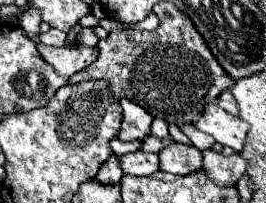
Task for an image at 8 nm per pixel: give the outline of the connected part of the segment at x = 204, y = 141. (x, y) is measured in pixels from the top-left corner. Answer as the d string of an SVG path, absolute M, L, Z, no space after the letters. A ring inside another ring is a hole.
M184 124L181 127L182 132L191 140L191 143L200 151L209 149L215 143L212 136L199 132L196 127L192 124Z

